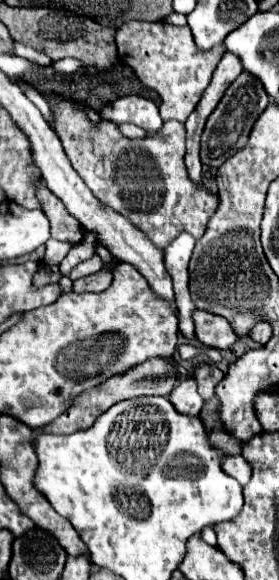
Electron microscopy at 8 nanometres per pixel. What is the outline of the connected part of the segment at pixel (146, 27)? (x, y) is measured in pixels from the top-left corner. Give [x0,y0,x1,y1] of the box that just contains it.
[115,20,225,120]

